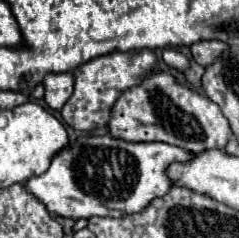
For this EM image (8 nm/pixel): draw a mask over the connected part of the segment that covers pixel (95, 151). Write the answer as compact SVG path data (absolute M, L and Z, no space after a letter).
M111 134L79 136L67 148L59 150L49 170L27 180L25 188L51 214L65 218L91 218L93 204L119 212L141 212L155 196L165 196L173 186L165 170L171 162L185 162L193 154L165 142L127 142Z

